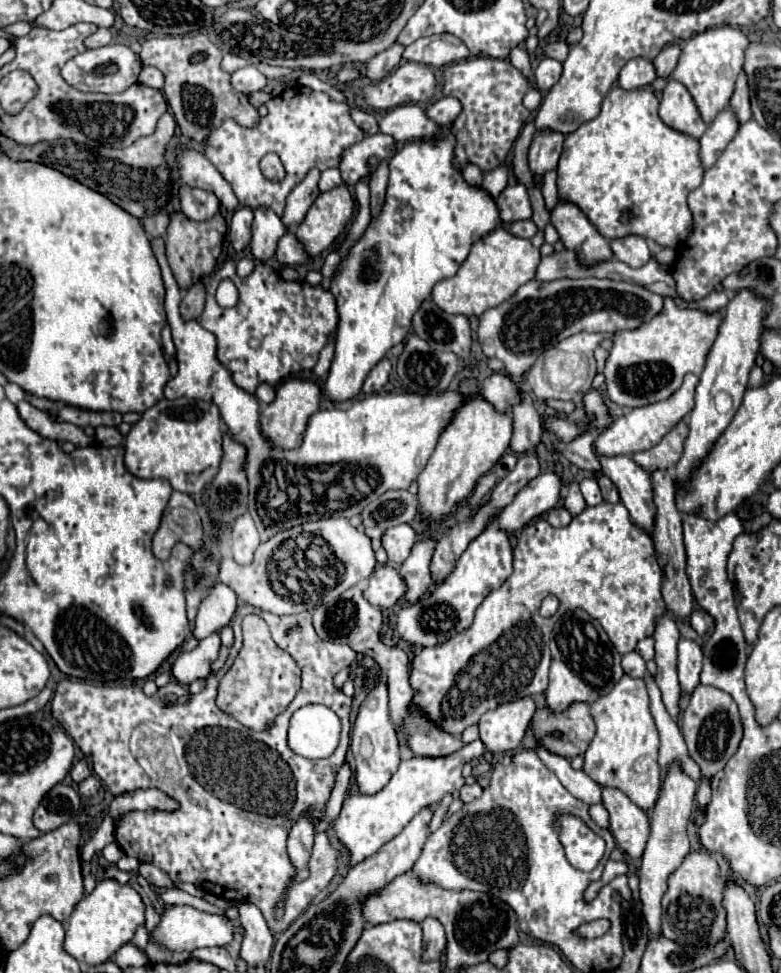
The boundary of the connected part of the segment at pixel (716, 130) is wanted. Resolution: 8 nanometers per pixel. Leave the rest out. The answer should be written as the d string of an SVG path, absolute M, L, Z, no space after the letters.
M725 108L707 128L707 132L701 136L699 144L699 158L701 158L701 166L707 170L711 168L717 158L721 156L721 152L725 150L725 146L733 140L735 132L737 132L739 124L731 112L731 108Z

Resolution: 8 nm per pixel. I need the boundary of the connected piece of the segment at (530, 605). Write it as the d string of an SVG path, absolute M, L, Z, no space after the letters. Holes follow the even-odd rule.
M601 502L599 506L585 508L571 520L569 526L563 528L553 528L545 518L537 518L535 522L527 524L513 550L513 568L513 574L503 582L503 586L489 592L489 596L481 602L475 620L467 630L437 646L425 646L421 652L417 650L411 660L411 704L419 706L427 720L447 734L463 734L463 730L477 724L485 712L507 702L543 694L547 690L551 650L545 646L545 642L549 642L553 624L565 612L577 608L589 612L595 620L599 620L609 640L621 654L635 650L639 640L651 636L655 632L657 618L667 612L661 594L663 572L655 558L653 540L647 532L631 524L629 512L621 502ZM547 594L557 596L561 602L559 612L551 618L539 616L539 606Z

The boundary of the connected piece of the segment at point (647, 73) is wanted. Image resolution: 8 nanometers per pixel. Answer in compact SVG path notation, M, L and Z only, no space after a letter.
M633 58L621 68L617 84L623 90L637 90L637 88L643 88L643 86L651 84L653 80L655 80L653 64L645 58Z

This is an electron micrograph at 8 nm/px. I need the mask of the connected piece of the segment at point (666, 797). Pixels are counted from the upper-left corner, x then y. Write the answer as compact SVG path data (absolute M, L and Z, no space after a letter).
M673 760L667 768L659 800L653 808L651 816L651 836L645 846L639 878L641 878L641 902L643 902L643 916L649 928L649 940L655 940L661 934L661 898L667 892L667 876L681 864L681 860L689 852L689 838L687 838L687 822L693 814L693 802L695 802L695 790L697 782L693 782L685 772L683 764L679 760Z

